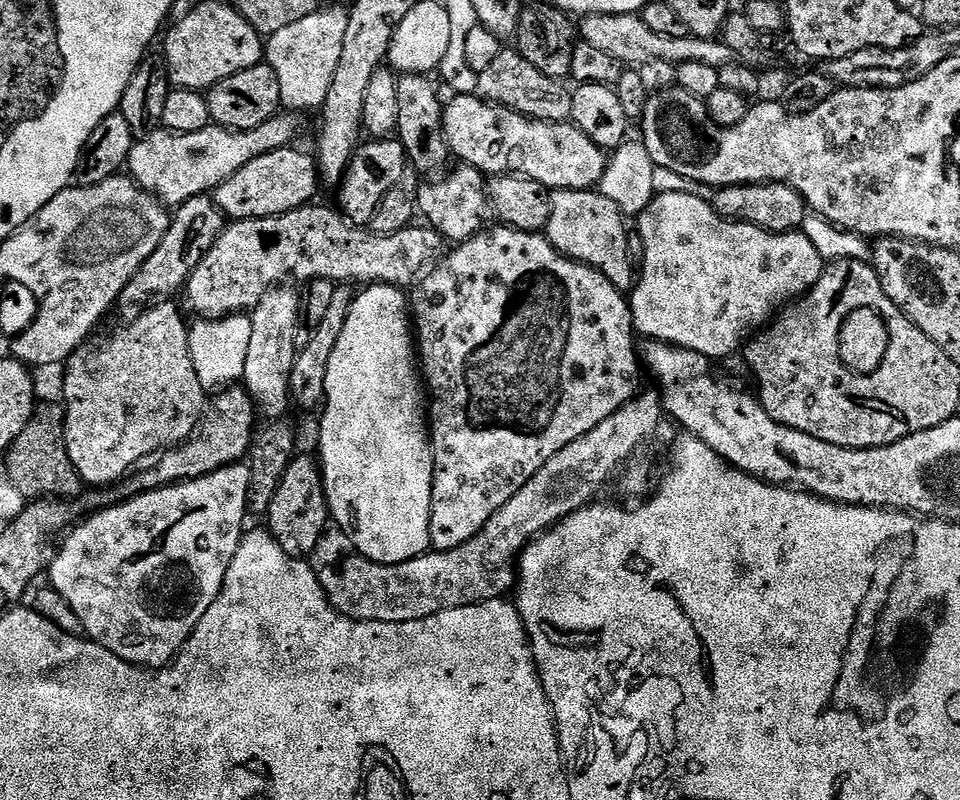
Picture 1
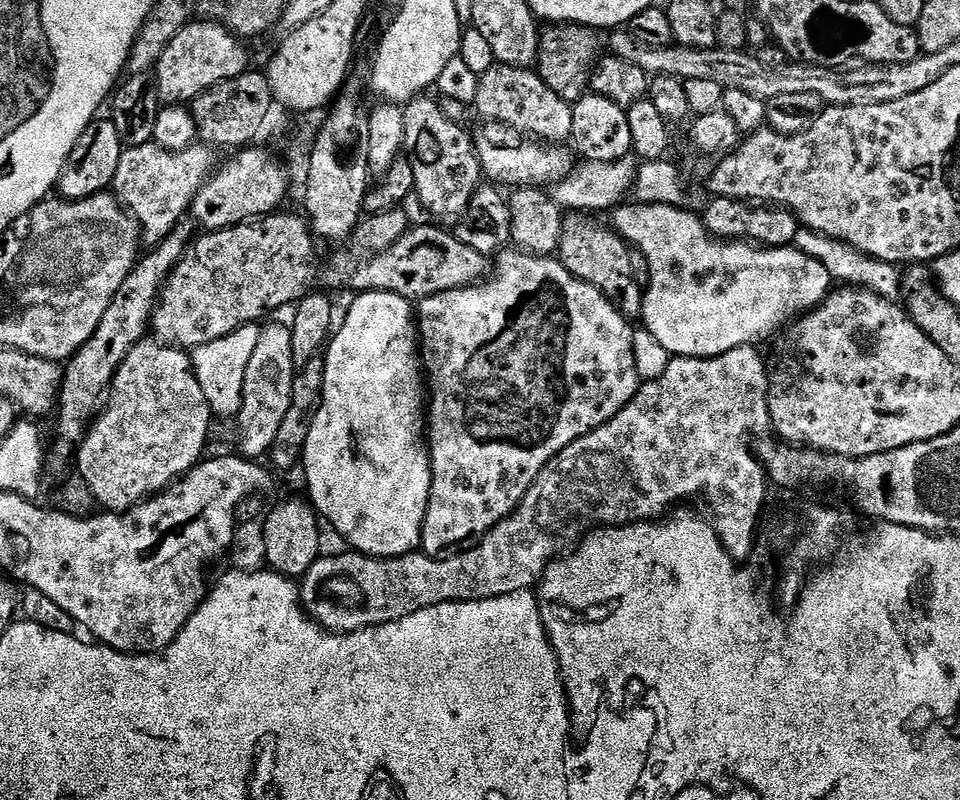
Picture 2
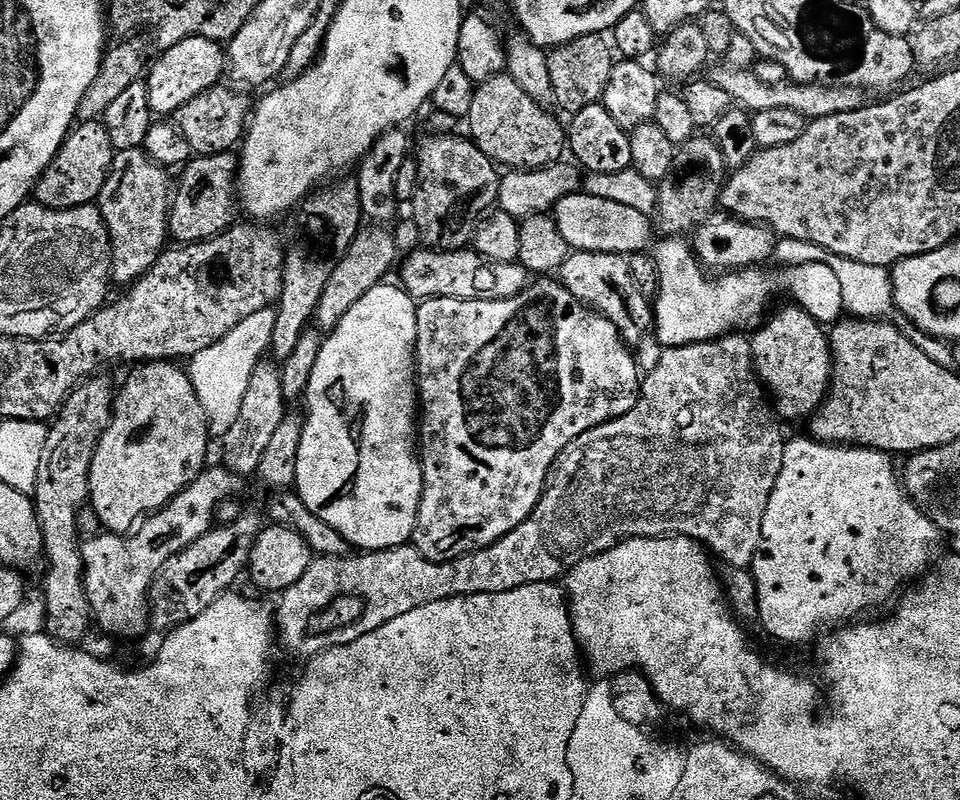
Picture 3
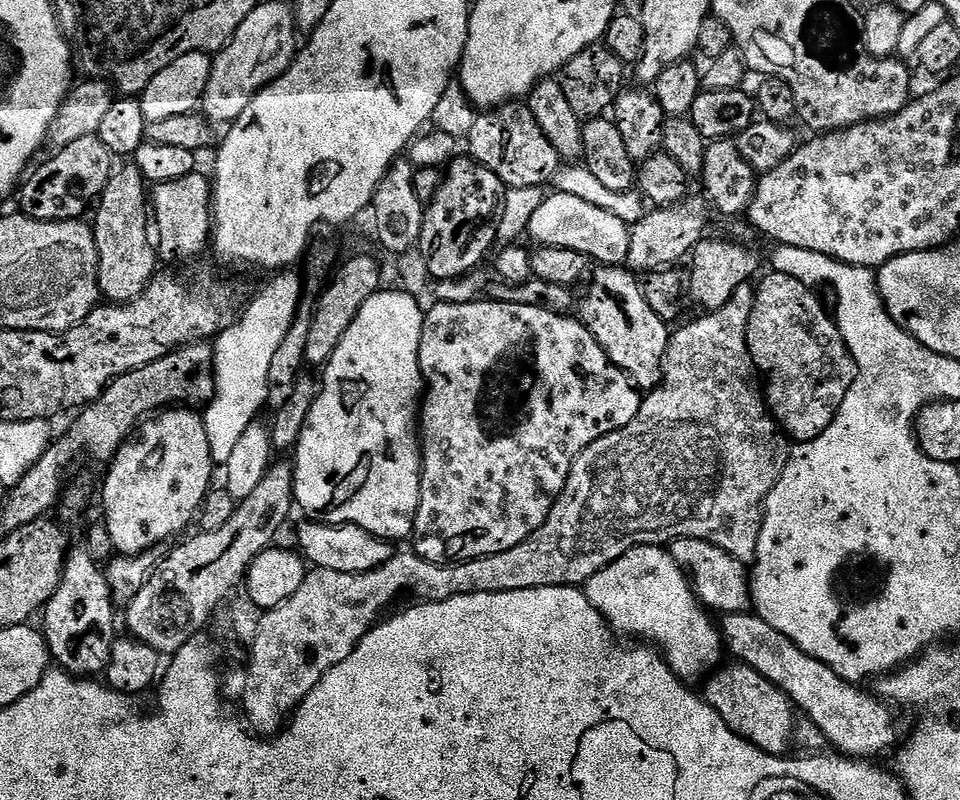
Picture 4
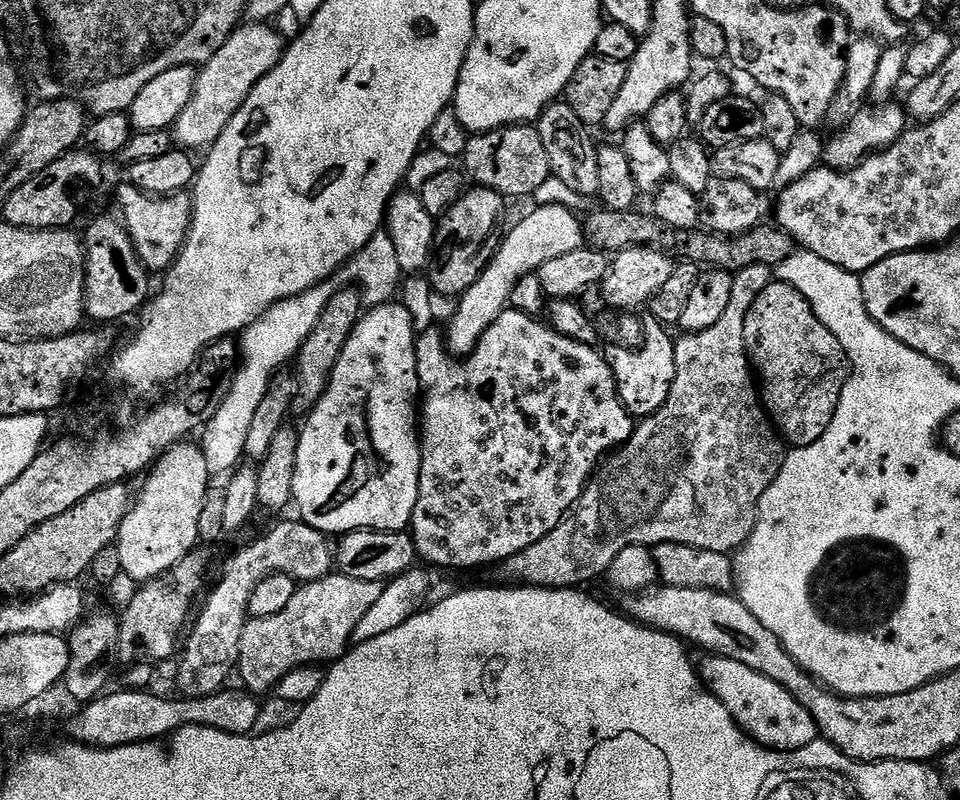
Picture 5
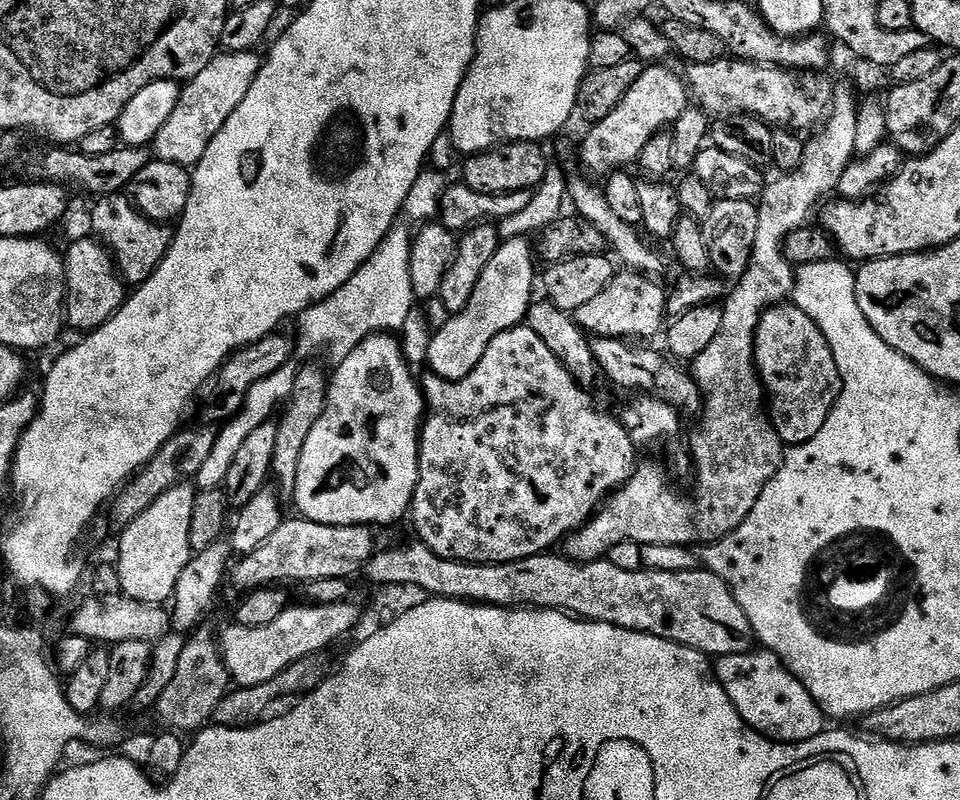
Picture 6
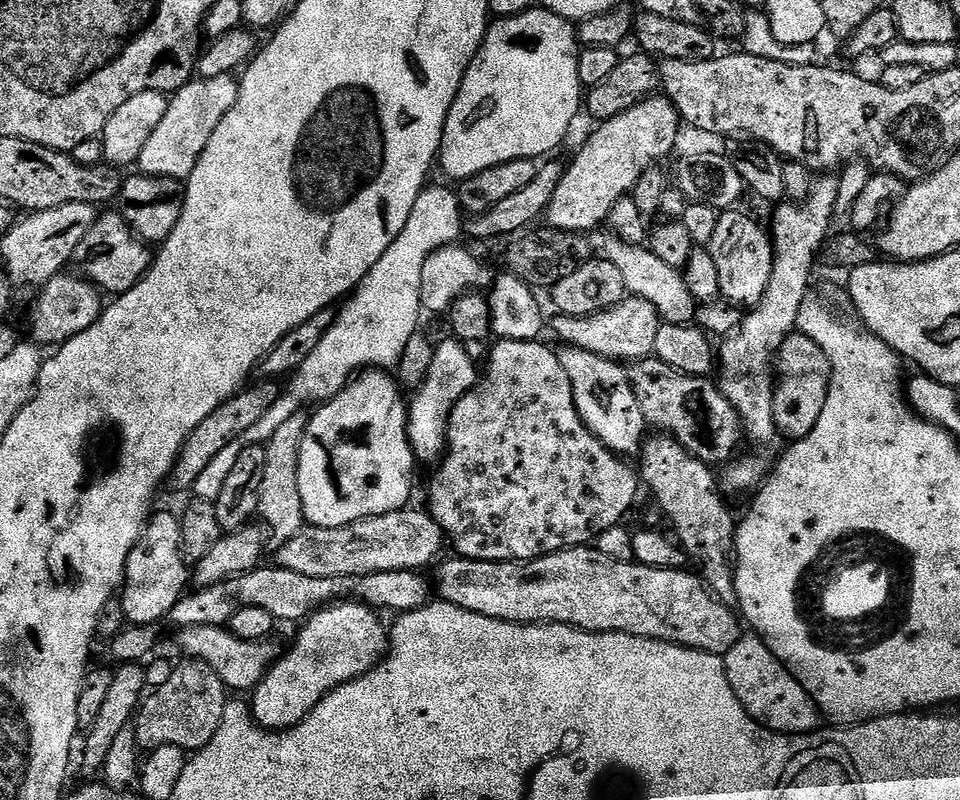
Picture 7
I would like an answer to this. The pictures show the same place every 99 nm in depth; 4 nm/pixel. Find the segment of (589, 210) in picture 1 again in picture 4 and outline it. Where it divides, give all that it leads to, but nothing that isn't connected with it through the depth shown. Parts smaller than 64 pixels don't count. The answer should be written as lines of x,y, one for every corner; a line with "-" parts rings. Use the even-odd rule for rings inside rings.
600,266
591,273
587,284
588,293
585,294
584,305
581,306
580,313
578,313
580,323
588,327
590,334
594,334
598,346
602,346
602,350
607,354
612,366
623,370
637,389
651,390
659,386
664,380
664,355
668,349
670,328
647,305
644,289
637,273
624,266

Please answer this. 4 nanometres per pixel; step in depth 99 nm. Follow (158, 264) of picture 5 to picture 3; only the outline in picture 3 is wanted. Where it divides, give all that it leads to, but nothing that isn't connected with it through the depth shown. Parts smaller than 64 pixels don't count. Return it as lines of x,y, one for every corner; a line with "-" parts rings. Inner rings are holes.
232,152
196,156
184,165
179,176
168,213
168,231
177,245
212,240
233,227
236,204
238,208
238,160

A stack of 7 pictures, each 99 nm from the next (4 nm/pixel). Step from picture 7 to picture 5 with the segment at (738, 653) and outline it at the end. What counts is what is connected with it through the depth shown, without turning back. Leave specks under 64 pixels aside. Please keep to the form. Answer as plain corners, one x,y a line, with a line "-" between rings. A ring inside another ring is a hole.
708,654
703,658
705,660
700,664
699,683
714,698
718,698
722,706
726,706
736,725
763,748
773,752
793,752
802,750
802,746
810,746
810,742
818,738
818,723
789,690
775,682
772,674
751,669
747,659
734,662
734,658
715,654

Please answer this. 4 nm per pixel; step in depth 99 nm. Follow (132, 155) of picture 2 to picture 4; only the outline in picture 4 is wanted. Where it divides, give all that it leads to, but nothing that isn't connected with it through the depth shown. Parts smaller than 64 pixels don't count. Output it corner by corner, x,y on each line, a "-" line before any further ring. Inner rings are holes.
128,162
125,168
117,167
109,178
105,190
99,196
94,219
94,242
98,246
98,286
101,297
114,304
128,304
146,290
146,286
157,275
158,257
156,245
150,235
150,192
146,181
135,163

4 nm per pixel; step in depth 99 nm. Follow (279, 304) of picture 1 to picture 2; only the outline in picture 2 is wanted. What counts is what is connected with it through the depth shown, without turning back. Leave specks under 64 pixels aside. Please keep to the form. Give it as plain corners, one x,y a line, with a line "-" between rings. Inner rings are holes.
287,323
267,324
260,328
258,346
254,346
250,366
246,366
246,382
242,382
242,406
238,417
240,425
236,428
236,436
240,439
239,455
253,462
267,457
272,448
278,429
290,410
290,398
298,375
294,349
290,346
291,327

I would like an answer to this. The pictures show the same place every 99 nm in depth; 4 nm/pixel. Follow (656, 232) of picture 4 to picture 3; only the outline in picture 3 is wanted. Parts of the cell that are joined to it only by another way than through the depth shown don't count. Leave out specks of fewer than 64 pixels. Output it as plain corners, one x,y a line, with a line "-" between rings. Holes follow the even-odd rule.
697,134
679,145
675,168
670,178
659,181
660,203
658,217
660,224
668,234
692,234
717,211
720,203
720,191
724,189
730,169
724,160
722,150
715,139
708,134

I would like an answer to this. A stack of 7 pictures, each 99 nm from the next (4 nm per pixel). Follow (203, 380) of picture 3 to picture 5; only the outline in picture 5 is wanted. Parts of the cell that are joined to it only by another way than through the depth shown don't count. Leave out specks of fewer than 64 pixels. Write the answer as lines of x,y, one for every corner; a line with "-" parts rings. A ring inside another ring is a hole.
381,230
374,234
374,238
370,238
370,242
366,242
366,246
357,256
352,257
340,271
333,274
331,280
324,280
318,286
314,286
294,298
278,302
270,310
263,312
252,325
244,329
242,333
244,341
241,339
238,344
242,359
237,367
236,377
232,379
232,385
222,406
218,408
218,414
214,414
214,418
210,418
210,422
205,424
202,429
202,437
204,436
202,447
209,473
231,473
245,459
246,433
250,431
250,422
254,419
254,414
257,412
262,398
266,398
266,390
270,386
273,376
287,365
284,364
287,360
289,363
299,352
300,347
306,342
310,330
314,330
314,326
318,326
318,318
322,318
322,310
326,310
326,302
330,302
336,292
358,285
363,303
375,306
389,303
395,297
392,296
395,292
397,295
401,284
402,273
398,266
398,254
394,251
394,242
390,242
387,231

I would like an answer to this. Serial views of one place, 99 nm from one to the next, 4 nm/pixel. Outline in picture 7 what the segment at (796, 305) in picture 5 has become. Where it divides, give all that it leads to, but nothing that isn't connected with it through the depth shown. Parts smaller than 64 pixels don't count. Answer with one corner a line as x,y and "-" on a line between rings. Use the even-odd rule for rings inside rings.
791,333
777,352
777,377
774,394
774,422
777,433
787,441
801,440
814,430
829,393
832,376
830,360
813,339

